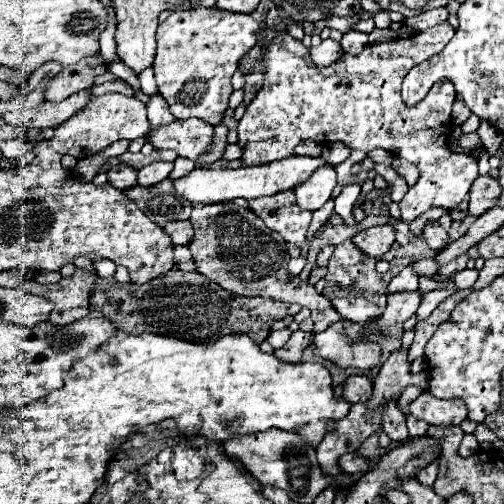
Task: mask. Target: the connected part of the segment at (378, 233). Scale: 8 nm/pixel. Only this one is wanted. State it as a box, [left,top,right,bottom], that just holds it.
[353,224,395,258]

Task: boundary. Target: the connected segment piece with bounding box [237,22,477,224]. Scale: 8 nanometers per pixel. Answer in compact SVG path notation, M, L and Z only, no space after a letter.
M441 22L433 28L427 28L423 32L417 32L409 38L395 38L391 42L379 42L369 44L363 48L359 56L345 54L341 56L331 68L319 68L315 62L311 62L309 48L301 42L289 36L287 32L279 32L261 54L261 74L263 74L263 86L259 88L257 96L247 106L243 118L239 120L237 132L241 148L241 162L243 166L253 164L267 164L273 160L281 160L285 156L291 156L295 146L303 140L315 140L319 144L331 144L331 142L345 142L351 150L363 150L371 152L373 148L385 148L393 152L395 156L401 156L415 164L419 168L419 180L409 186L407 194L399 202L401 208L401 222L411 224L417 216L427 212L429 208L441 206L447 210L457 208L473 180L477 178L477 162L471 160L467 154L453 154L447 148L447 140L451 134L451 106L455 102L455 88L449 82L437 82L425 100L421 100L417 106L407 108L401 102L401 78L417 66L421 60L429 60L433 54L439 54L445 44L453 38L453 26L449 22Z

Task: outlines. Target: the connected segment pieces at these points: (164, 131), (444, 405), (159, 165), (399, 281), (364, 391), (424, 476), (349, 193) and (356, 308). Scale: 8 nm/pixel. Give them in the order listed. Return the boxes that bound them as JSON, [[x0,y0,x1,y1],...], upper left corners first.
[[147,118,213,160],[409,392,467,426],[137,162,173,186],[387,266,419,296],[343,374,373,404],[417,454,441,486],[335,184,361,226],[333,296,383,324]]

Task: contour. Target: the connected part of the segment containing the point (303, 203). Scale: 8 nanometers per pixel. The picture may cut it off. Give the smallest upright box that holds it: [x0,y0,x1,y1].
[295,164,337,210]

